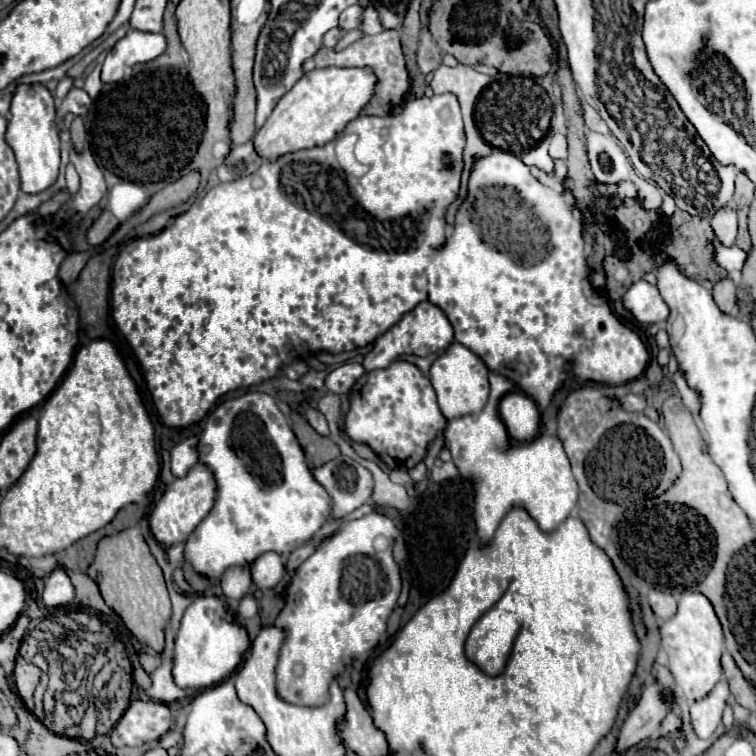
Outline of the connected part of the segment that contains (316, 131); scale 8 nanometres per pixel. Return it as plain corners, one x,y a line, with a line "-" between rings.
314,69
308,71
276,105
264,127
254,135
260,157
276,161
284,153
320,147
332,141
348,121
356,119
374,93
376,77
370,69

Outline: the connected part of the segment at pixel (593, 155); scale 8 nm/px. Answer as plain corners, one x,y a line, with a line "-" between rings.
588,131
588,155
596,183
618,185
630,177
630,161
614,137

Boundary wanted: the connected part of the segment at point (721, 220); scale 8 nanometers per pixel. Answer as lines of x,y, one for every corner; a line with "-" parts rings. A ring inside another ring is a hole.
734,207
718,209
714,213
714,217
710,217
710,225
722,245
734,245
734,239
736,239
736,211
734,211

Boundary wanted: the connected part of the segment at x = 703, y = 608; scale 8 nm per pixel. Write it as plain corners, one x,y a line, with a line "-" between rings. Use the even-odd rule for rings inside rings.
688,591
680,595
676,615
660,625
660,647
676,679
676,687
686,699
702,699
722,679
720,655
724,651
724,635
712,603
702,593

